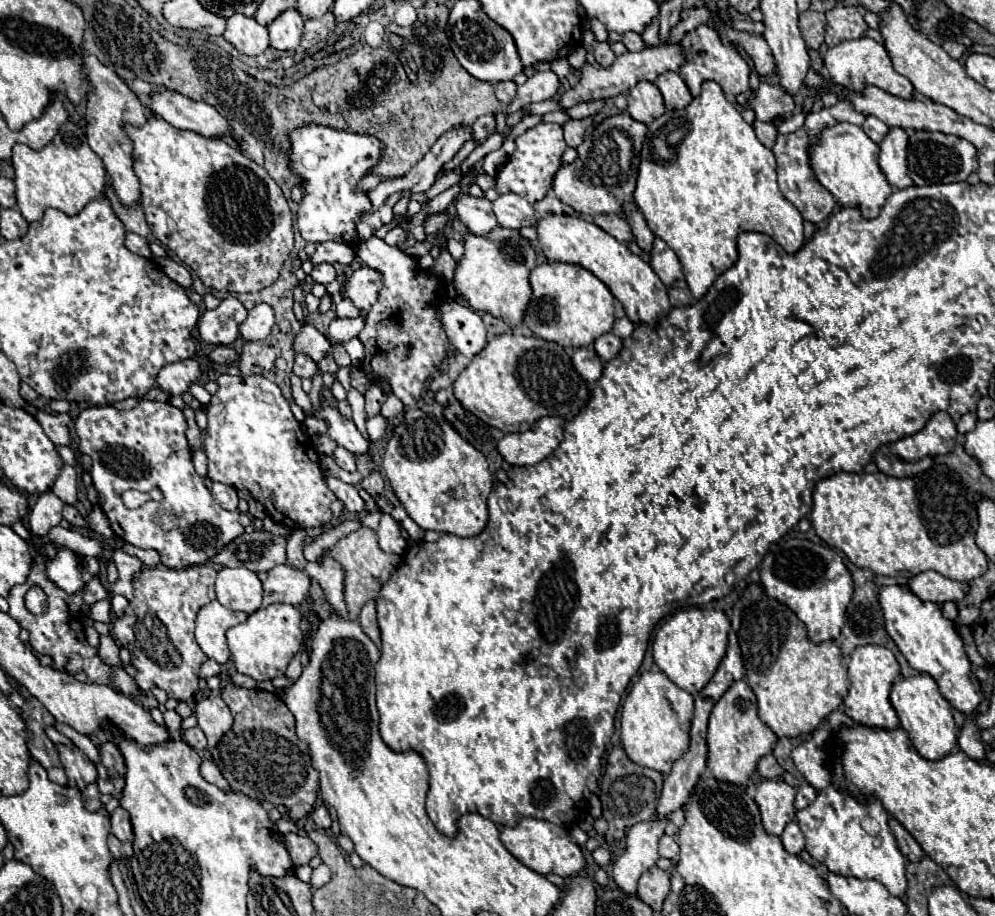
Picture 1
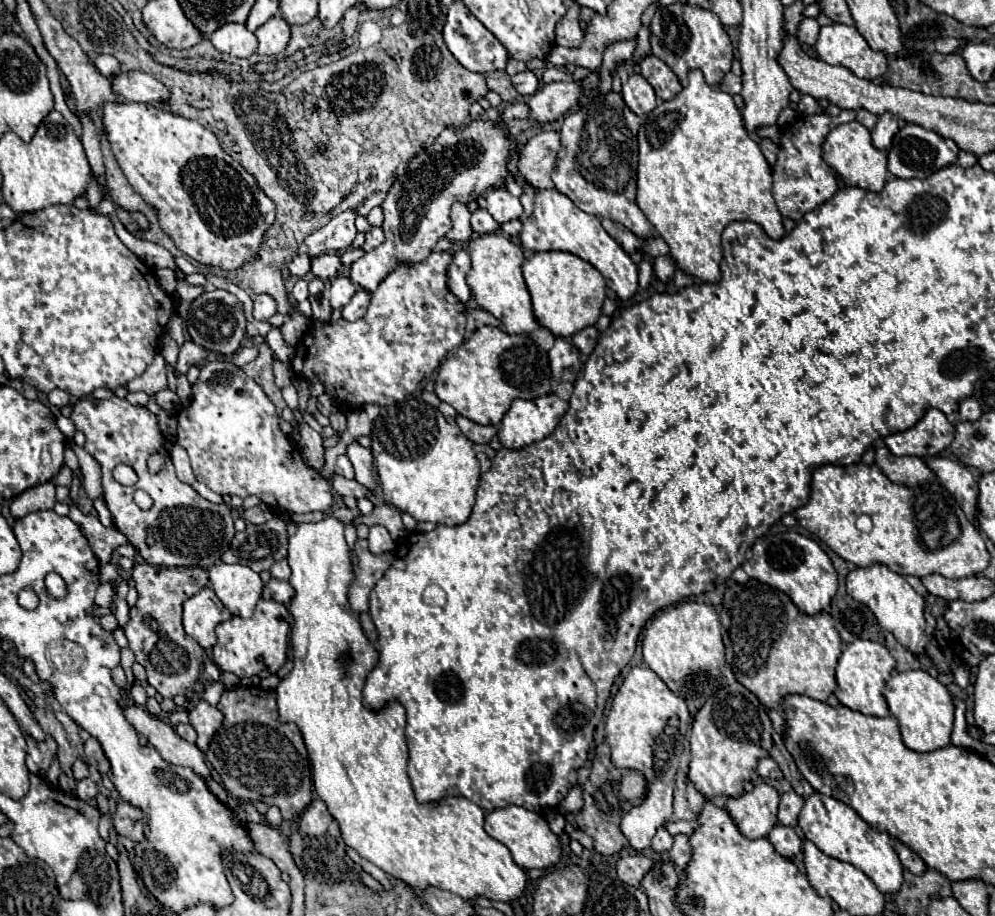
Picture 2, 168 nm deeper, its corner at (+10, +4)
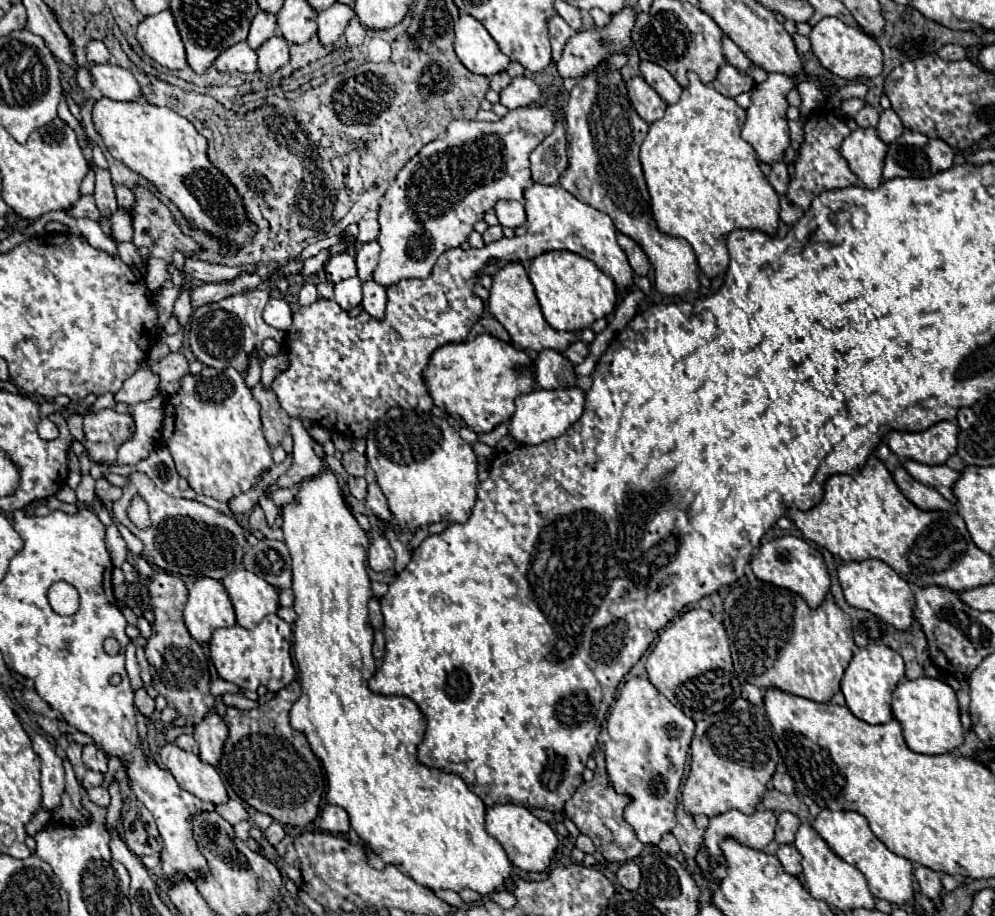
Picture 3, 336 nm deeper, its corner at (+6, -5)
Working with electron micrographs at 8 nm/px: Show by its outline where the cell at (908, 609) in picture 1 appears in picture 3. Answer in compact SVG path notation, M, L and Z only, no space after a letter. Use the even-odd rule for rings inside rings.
M863 560L863 562L847 562L839 566L839 582L845 594L845 600L853 608L863 608L879 616L883 622L891 624L895 630L907 632L913 626L913 608L915 596L909 584L885 562L881 560Z

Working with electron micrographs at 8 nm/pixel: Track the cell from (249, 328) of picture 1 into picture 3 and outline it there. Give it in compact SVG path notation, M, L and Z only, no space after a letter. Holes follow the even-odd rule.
M271 298L263 310L263 320L277 328L277 330L283 330L287 332L287 328L291 326L291 308L285 300L275 300Z

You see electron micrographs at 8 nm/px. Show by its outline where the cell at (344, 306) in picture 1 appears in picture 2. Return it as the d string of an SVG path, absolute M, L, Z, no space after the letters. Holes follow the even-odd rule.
M339 275L339 277L331 279L331 283L329 283L331 307L333 307L335 311L343 309L343 307L351 301L351 297L355 295L355 291L357 291L357 287L351 283L351 279L349 279L347 275Z

